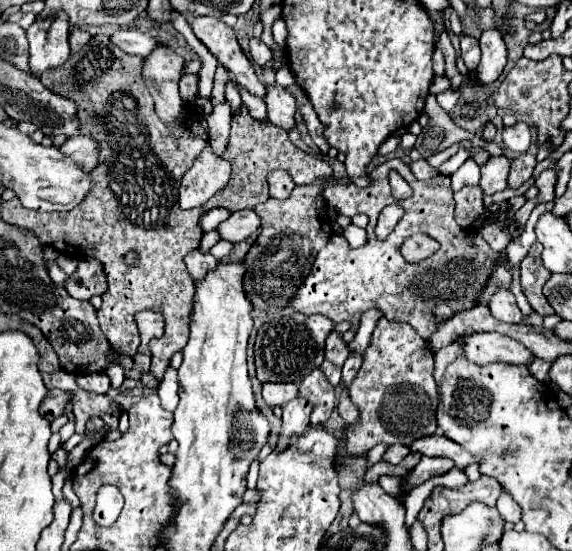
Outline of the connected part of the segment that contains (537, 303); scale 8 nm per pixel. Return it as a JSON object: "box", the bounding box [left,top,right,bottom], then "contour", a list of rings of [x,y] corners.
{"box":[520,242,554,316],"contour":[[[534,242],[530,246],[530,252],[528,256],[520,262],[520,270],[522,270],[522,276],[520,276],[520,282],[522,282],[522,292],[524,296],[528,298],[530,306],[540,314],[540,316],[548,316],[548,314],[554,314],[554,308],[548,304],[548,300],[544,298],[542,294],[542,286],[546,284],[546,280],[550,278],[550,272],[544,268],[542,260],[540,260],[540,254],[542,254],[542,244],[540,242]]]}

